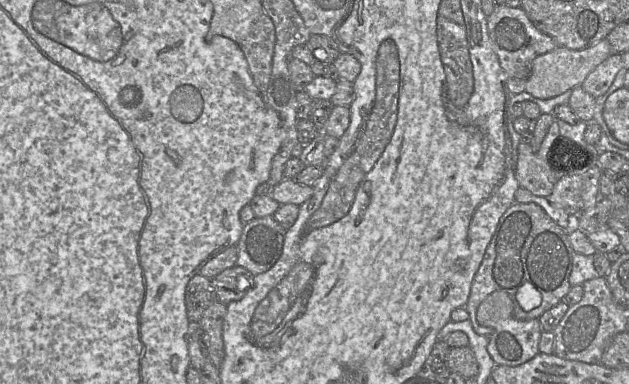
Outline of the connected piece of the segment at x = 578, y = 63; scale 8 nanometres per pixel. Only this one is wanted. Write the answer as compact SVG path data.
M607 39L582 50L571 50L557 46L553 51L533 60L525 91L542 100L557 97L566 91L572 91L575 87L582 86L587 76L611 55L613 55L612 48Z

